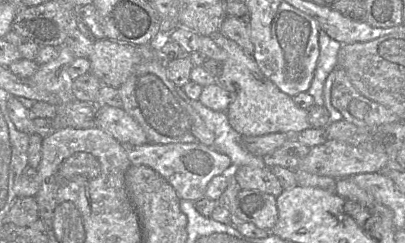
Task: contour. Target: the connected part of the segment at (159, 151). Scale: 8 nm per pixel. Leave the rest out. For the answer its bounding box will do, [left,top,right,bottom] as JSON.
[123,142,234,201]

